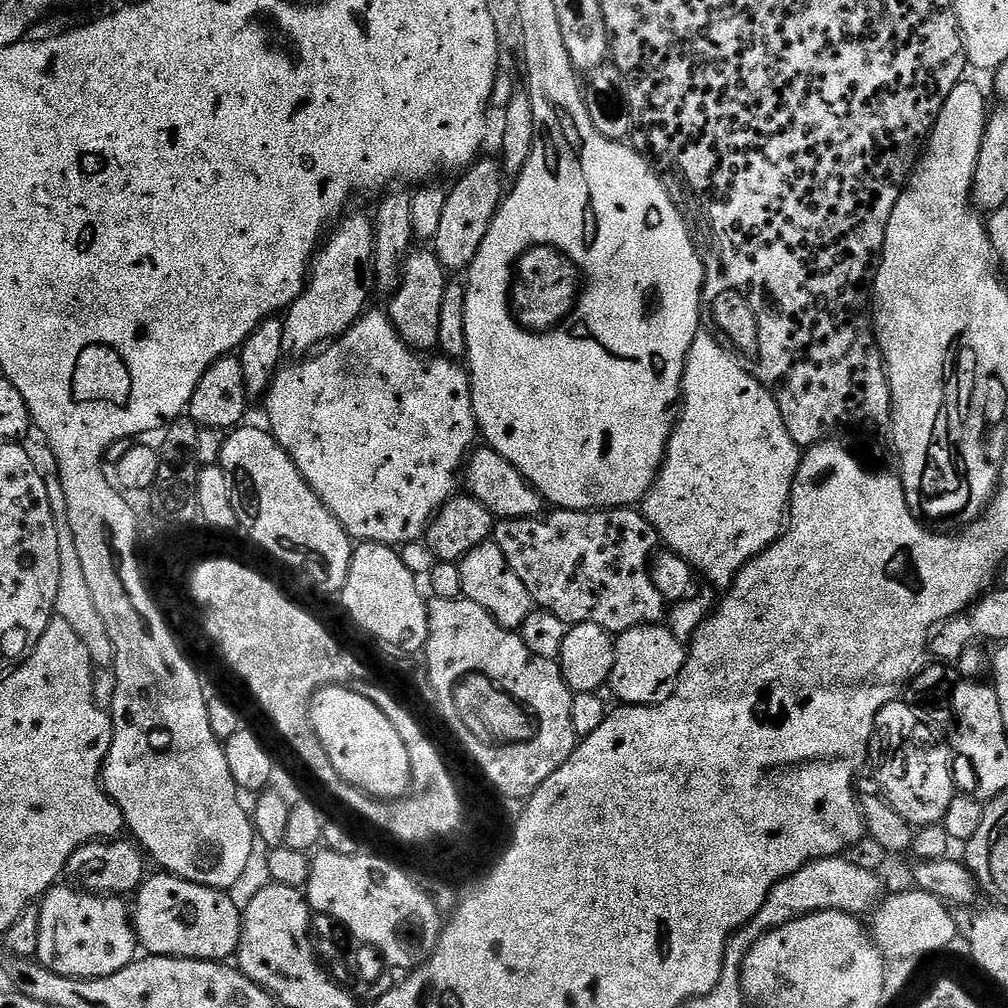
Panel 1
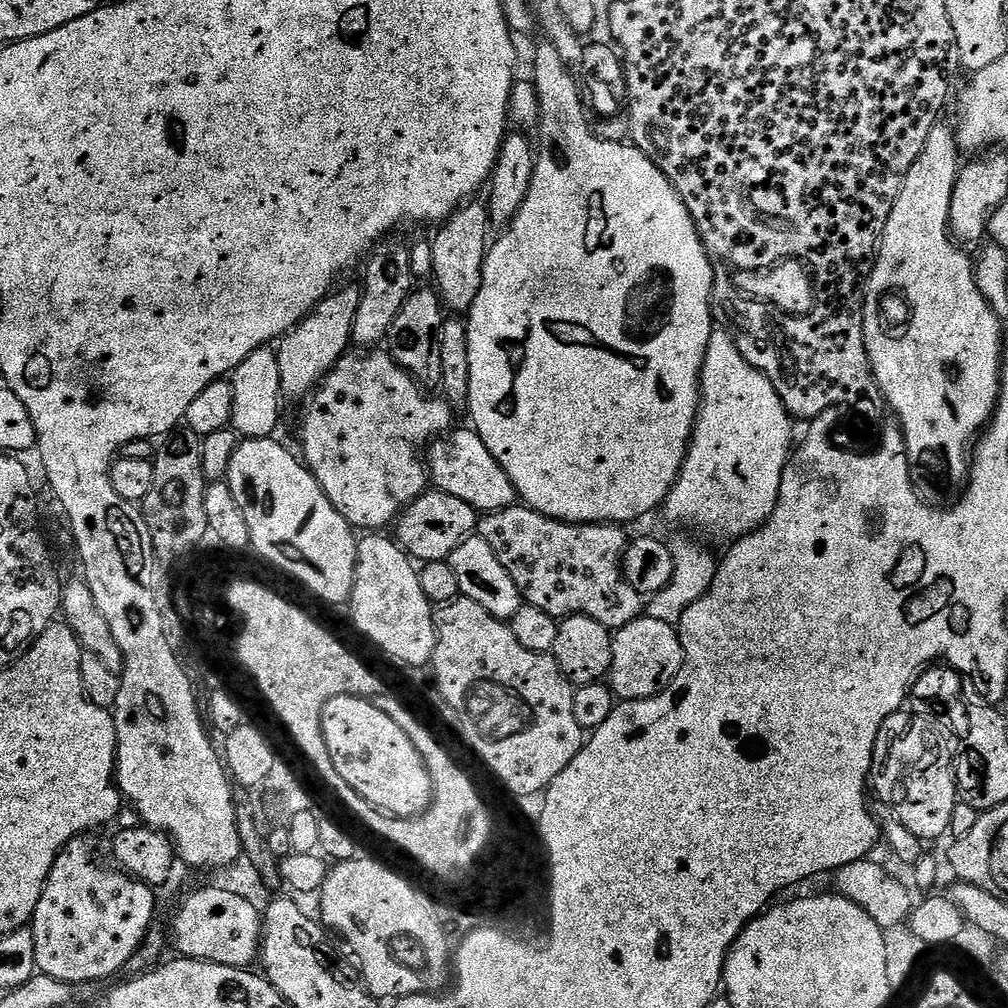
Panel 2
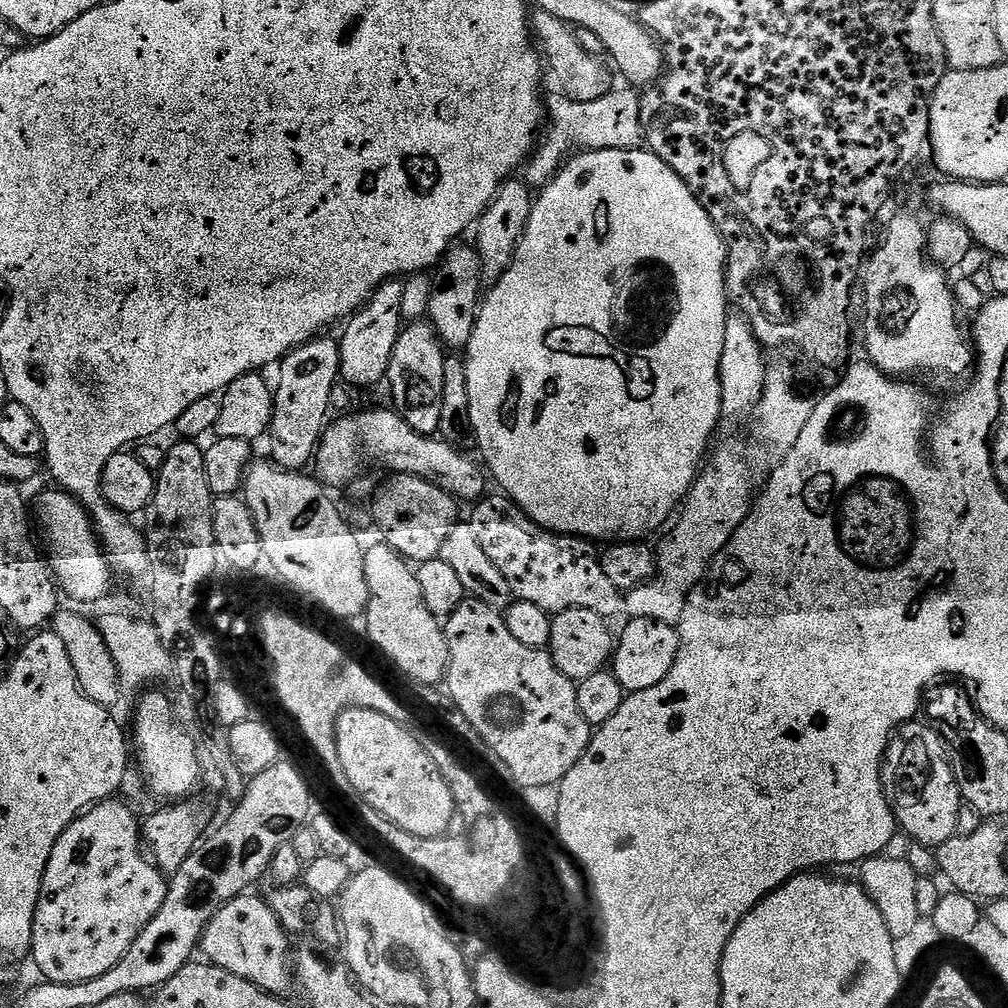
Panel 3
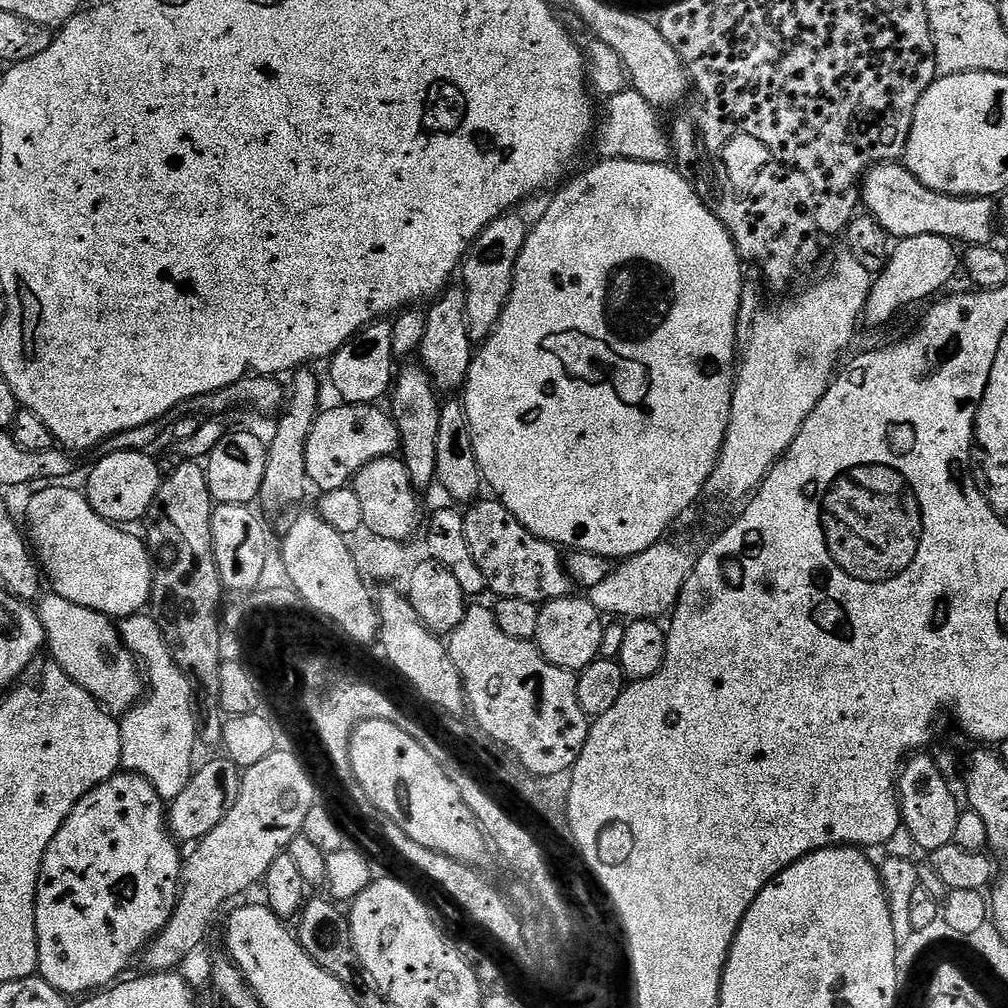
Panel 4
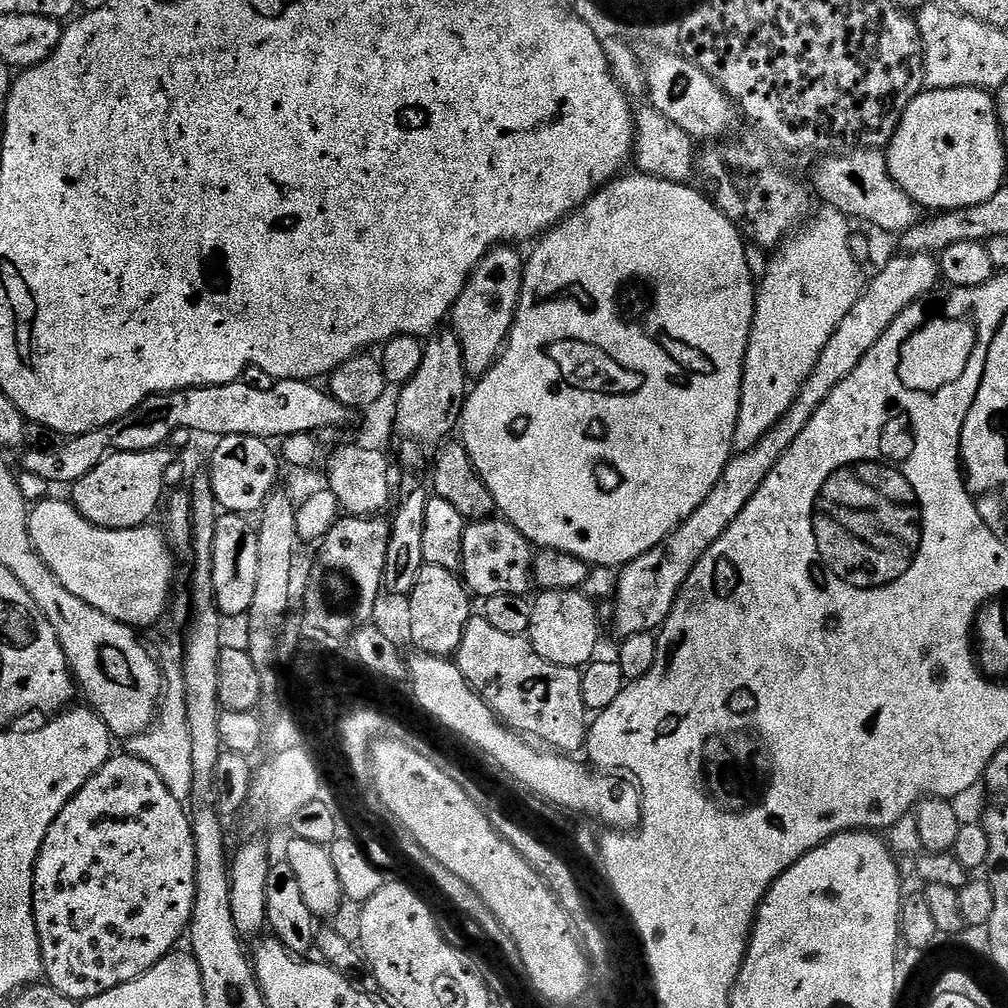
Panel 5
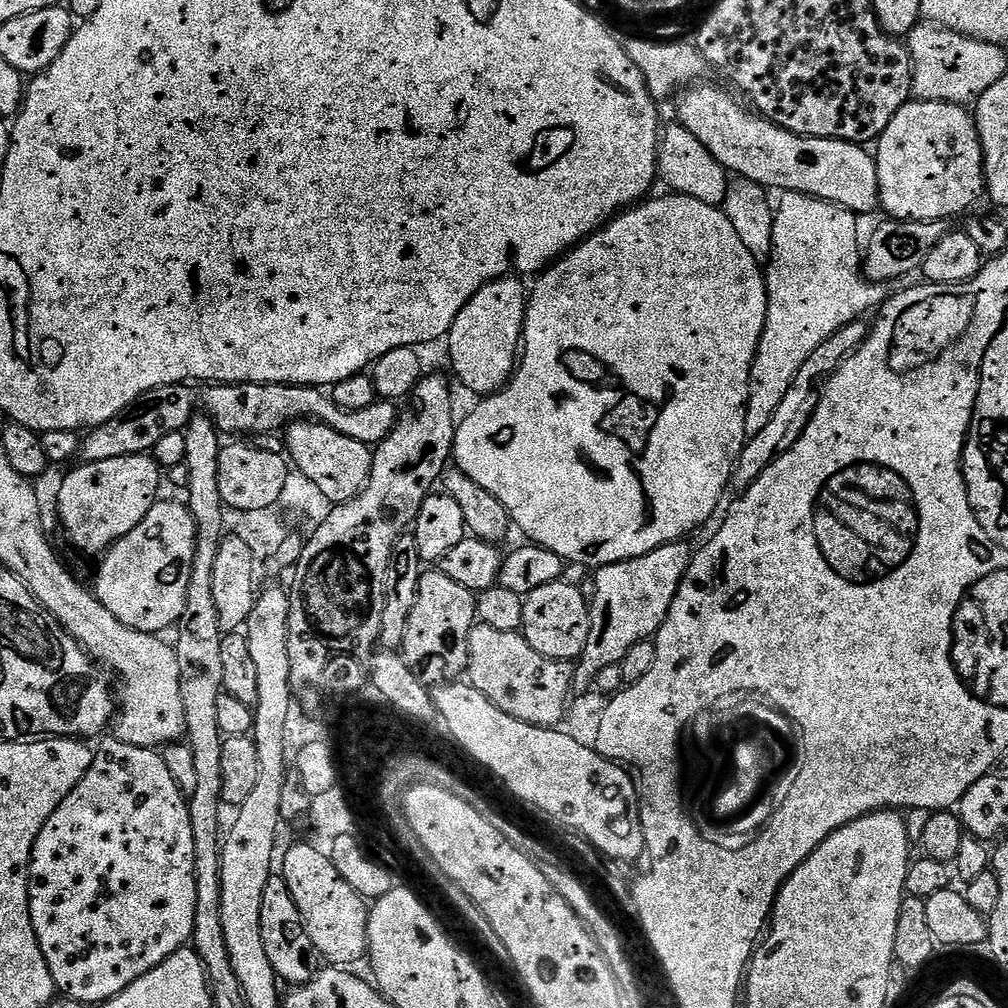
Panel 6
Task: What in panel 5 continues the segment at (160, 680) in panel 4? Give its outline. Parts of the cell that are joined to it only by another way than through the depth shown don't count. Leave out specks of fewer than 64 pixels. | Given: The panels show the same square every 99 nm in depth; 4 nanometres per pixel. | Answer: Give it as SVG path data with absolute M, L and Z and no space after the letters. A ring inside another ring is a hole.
M164 636L154 647L154 656L162 673L162 699L152 725L142 734L127 741L129 753L158 770L158 778L166 782L166 790L182 802L192 799L194 790L194 750L190 742L190 722L186 718L186 678L184 677L184 650L170 637Z

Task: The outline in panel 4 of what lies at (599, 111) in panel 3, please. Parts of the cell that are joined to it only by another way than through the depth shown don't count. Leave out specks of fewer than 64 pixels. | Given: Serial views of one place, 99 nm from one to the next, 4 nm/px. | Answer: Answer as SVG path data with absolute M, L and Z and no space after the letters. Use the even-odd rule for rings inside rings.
M629 88L622 94L609 97L606 114L597 125L596 139L603 159L667 163L671 159L671 139L658 120L659 113L646 98Z

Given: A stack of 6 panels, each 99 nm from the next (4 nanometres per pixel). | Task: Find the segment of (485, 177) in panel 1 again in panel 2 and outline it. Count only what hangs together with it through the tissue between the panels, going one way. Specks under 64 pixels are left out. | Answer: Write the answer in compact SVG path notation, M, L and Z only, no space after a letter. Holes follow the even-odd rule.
M476 203L460 205L454 215L439 225L440 233L431 237L434 287L440 293L440 303L452 314L467 313L474 298L478 298L478 290L482 290L482 270L490 247L490 217L487 203Z

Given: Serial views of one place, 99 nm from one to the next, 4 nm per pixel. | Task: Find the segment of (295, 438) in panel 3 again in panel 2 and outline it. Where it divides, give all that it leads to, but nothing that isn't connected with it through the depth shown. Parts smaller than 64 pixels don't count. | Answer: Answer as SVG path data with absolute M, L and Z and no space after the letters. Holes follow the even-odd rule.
M340 288L328 293L328 297L304 319L292 327L285 336L281 336L276 348L278 371L282 374L282 393L288 396L311 397L320 387L321 380L329 370L349 351L353 343L355 315L358 313L361 289Z

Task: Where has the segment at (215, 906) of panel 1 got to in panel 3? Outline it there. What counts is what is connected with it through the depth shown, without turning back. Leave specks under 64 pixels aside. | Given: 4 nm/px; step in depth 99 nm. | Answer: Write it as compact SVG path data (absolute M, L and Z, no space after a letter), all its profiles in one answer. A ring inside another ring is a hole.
M243 894L234 897L228 904L215 909L212 920L205 928L202 952L211 963L230 974L246 978L264 992L284 994L294 984L294 951L288 945L290 936L284 931L264 898Z

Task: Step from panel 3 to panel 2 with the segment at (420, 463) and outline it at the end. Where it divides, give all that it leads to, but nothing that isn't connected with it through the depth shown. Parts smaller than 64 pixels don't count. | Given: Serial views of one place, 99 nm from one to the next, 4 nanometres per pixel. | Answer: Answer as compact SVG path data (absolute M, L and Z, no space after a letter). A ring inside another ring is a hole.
M457 427L443 436L437 436L426 449L426 467L431 483L454 498L462 498L478 514L497 512L517 503L514 482L498 466L498 458L486 450L486 442L471 427ZM457 431L457 432L456 432Z

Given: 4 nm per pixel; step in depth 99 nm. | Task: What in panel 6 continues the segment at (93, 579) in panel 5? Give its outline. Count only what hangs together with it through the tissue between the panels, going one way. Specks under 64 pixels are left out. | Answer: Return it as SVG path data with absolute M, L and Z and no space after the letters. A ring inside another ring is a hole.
M157 499L150 514L103 553L94 585L96 597L118 622L153 634L164 634L168 627L179 625L196 554L194 518L183 503L164 499Z

